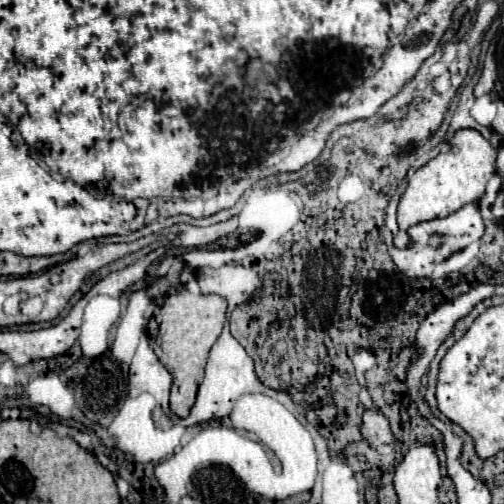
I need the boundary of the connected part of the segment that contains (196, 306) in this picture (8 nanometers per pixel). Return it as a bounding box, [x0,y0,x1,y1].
[153,287,227,417]

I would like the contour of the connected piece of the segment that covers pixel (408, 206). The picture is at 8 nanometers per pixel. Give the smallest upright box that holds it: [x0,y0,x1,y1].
[397,129,497,229]

